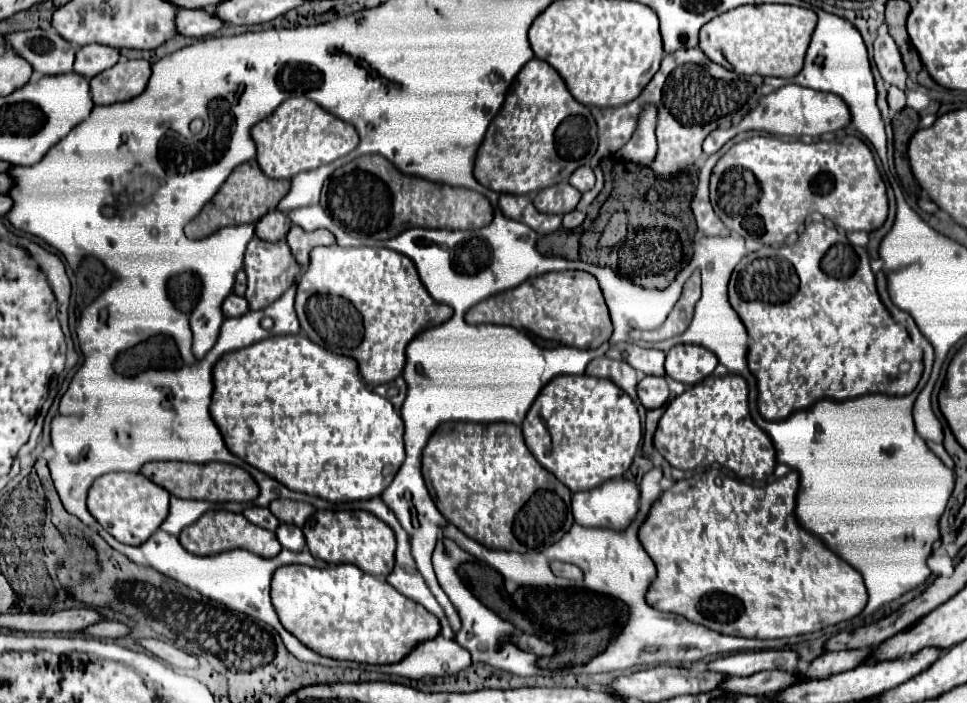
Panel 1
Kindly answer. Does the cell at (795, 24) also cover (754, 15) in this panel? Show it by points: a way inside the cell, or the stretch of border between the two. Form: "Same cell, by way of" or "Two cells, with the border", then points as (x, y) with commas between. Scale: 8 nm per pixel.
Same cell, by way of (785, 22)

